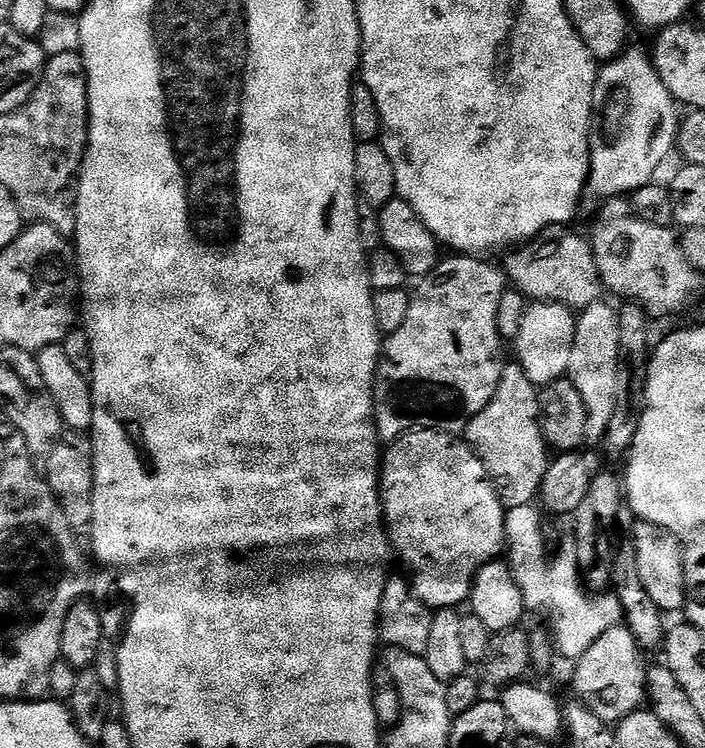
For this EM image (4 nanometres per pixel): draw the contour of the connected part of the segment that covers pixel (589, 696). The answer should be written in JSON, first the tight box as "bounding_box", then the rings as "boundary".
{"bounding_box":[572,623,648,726],"boundary":[[[623,623],[606,630],[606,634],[602,634],[602,638],[598,638],[594,646],[575,661],[573,668],[576,669],[572,672],[575,699],[613,726],[630,714],[641,711],[648,695],[648,668],[643,655],[645,653],[634,634]]]}

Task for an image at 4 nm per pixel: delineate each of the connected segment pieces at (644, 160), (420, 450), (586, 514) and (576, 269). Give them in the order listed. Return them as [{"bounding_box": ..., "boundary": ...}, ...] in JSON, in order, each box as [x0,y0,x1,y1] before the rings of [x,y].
[{"bounding_box":[587,47,682,202],"boundary":[[[629,47],[616,59],[607,61],[596,73],[592,110],[594,115],[588,137],[587,191],[593,192],[598,201],[605,202],[612,197],[627,197],[640,187],[653,183],[657,179],[656,171],[667,162],[668,155],[677,147],[682,119],[678,101],[659,77],[653,57],[647,51],[639,52],[638,49]]]},{"bounding_box":[380,428,506,610],"boundary":[[[422,428],[415,432],[407,432],[405,436],[398,437],[387,445],[382,456],[380,466],[380,503],[384,505],[384,526],[388,539],[394,549],[395,555],[405,564],[407,575],[410,577],[412,592],[426,607],[439,610],[442,608],[459,609],[460,603],[467,601],[472,595],[472,583],[476,580],[476,573],[483,564],[491,564],[497,559],[496,556],[506,548],[506,522],[504,517],[506,509],[504,503],[498,498],[495,486],[488,479],[482,462],[476,457],[475,452],[468,447],[463,439],[457,438],[451,432],[441,432],[435,428]]]},{"bounding_box":[570,471,626,593],"boundary":[[[597,471],[590,482],[590,490],[586,490],[578,510],[574,510],[570,517],[572,536],[576,539],[576,564],[582,571],[588,572],[584,580],[592,587],[589,589],[593,593],[603,593],[612,583],[612,535],[616,532],[616,519],[620,516],[620,507],[623,509],[625,504],[626,489],[621,477],[616,477],[612,472]]]},{"bounding_box":[502,224,602,310],"boundary":[[[555,224],[539,232],[519,250],[509,251],[505,255],[509,256],[502,261],[507,283],[532,302],[565,304],[573,310],[583,310],[601,303],[602,285],[592,246],[574,229],[566,224]]]}]

